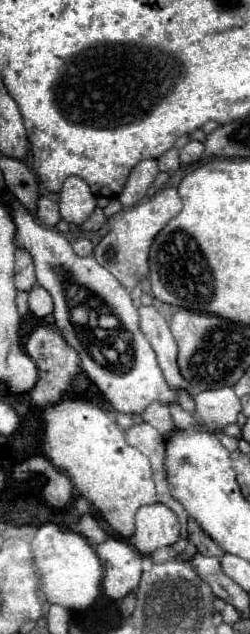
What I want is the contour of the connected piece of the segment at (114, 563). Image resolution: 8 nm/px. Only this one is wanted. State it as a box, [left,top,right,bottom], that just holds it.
[95,537,143,600]

